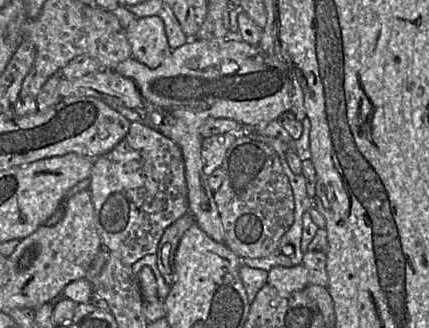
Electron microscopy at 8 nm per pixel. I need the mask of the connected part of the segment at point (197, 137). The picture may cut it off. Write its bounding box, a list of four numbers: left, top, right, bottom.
[113,37,307,244]

